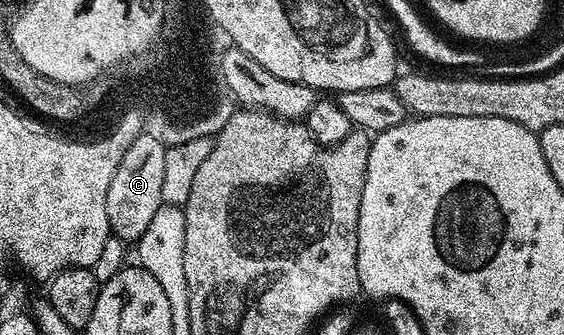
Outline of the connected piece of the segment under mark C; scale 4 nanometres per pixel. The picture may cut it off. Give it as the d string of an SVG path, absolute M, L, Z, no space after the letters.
M151 132L139 134L126 148L126 156L118 164L114 172L114 180L110 180L110 192L106 192L106 216L110 220L112 234L125 244L135 243L150 228L150 220L154 220L154 212L165 205L162 194L162 180L165 175L166 148L154 140Z

